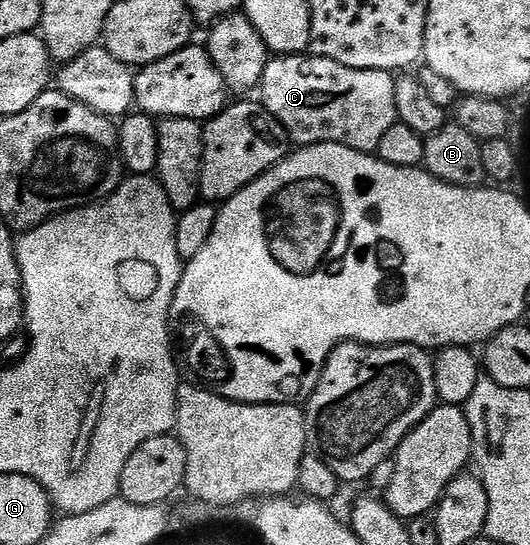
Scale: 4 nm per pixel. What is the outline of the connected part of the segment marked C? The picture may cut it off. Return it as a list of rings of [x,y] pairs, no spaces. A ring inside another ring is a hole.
[[[283,54],[271,57],[264,68],[260,87],[261,105],[286,129],[295,147],[339,142],[353,150],[377,151],[384,132],[398,121],[396,112],[396,78],[388,70],[357,70],[344,68],[334,60],[316,58],[313,54]]]

